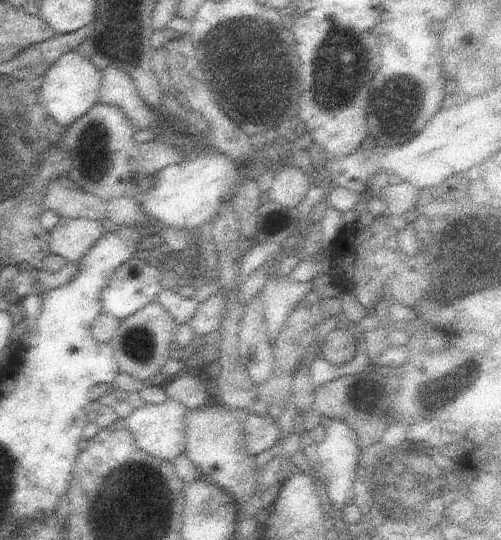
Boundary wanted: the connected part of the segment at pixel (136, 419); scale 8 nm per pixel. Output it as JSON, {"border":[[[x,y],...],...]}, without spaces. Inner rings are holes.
{"border":[[[168,399],[161,404],[142,404],[139,407],[130,406],[128,412],[122,414],[120,424],[131,433],[140,451],[162,461],[172,461],[180,455],[186,445],[184,419],[187,409],[177,401]]]}

